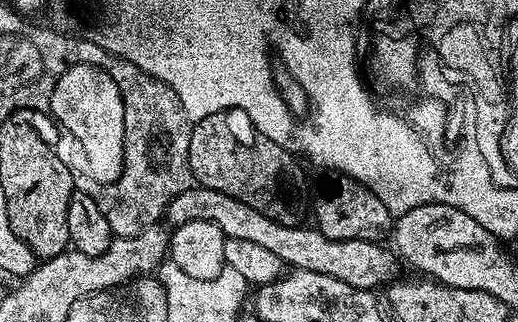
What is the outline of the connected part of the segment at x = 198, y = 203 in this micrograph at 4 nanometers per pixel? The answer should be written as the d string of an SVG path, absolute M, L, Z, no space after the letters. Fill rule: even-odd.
M201 186L184 190L170 200L164 220L174 228L188 222L212 222L228 238L244 238L248 242L265 246L271 254L276 254L276 258L282 260L283 265L291 269L328 274L328 278L340 278L340 282L348 282L348 286L374 290L379 287L377 284L389 285L399 275L399 257L389 247L382 248L386 246L381 243L373 240L333 240L318 231L317 227L302 228L268 218L262 210L252 210L252 206L244 206L244 202L228 194L220 194L220 190Z

